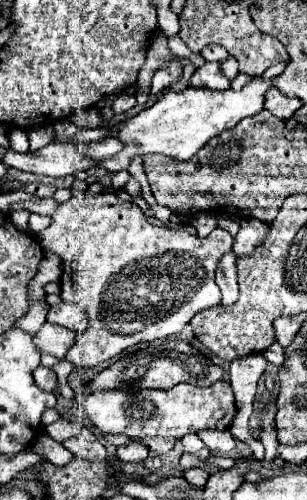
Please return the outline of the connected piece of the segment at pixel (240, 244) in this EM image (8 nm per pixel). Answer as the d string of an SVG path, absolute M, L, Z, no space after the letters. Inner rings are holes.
M242 218L240 230L238 230L236 242L234 242L234 254L238 258L252 254L256 250L256 244L260 244L268 232L270 232L270 222L254 220L254 218Z

